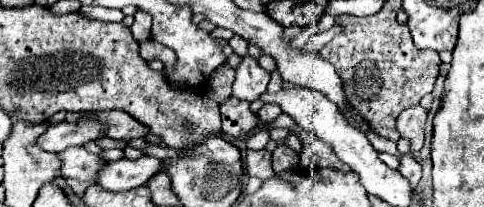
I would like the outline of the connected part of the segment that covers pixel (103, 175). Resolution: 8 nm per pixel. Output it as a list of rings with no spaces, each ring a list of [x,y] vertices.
[[[142,155],[140,159],[118,159],[108,161],[98,171],[98,183],[104,189],[112,191],[128,191],[140,185],[146,185],[148,177],[162,171],[162,161],[150,155]]]

